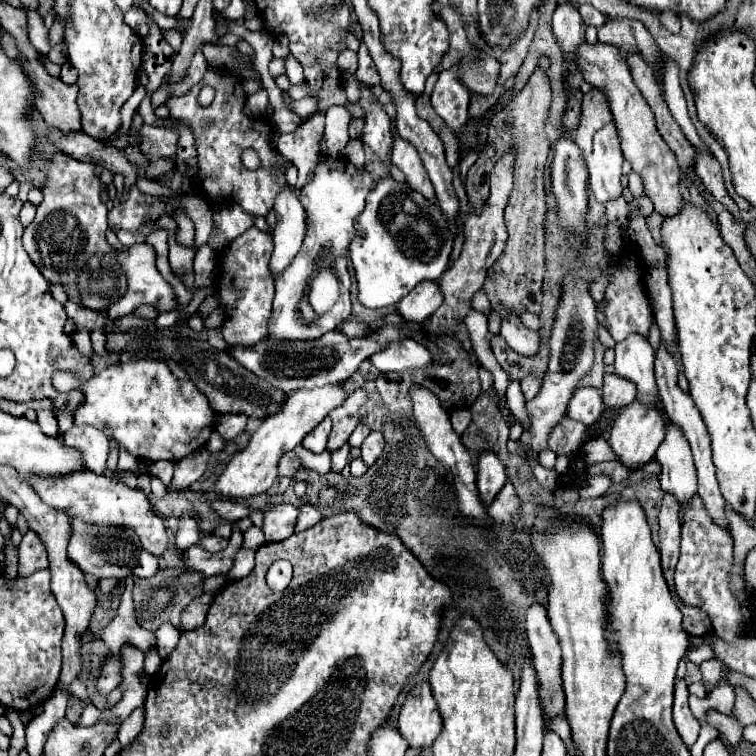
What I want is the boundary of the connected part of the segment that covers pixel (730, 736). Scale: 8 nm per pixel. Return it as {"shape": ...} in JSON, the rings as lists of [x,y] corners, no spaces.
{"shape":[[[709,709],[709,711],[705,713],[705,719],[707,719],[707,723],[709,723],[711,727],[715,727],[715,729],[719,731],[719,735],[721,735],[723,739],[727,739],[729,745],[733,745],[733,747],[739,745],[739,741],[741,741],[741,731],[743,731],[743,729],[739,727],[737,721],[733,721],[733,717],[729,719],[727,715],[723,715],[723,713],[715,711],[715,709]]]}

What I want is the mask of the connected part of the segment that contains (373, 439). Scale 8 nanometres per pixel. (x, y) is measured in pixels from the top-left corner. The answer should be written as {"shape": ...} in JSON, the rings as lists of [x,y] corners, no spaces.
{"shape":[[[373,431],[361,445],[361,457],[365,461],[365,465],[373,465],[375,459],[383,453],[383,447],[385,447],[385,439],[379,431]]]}

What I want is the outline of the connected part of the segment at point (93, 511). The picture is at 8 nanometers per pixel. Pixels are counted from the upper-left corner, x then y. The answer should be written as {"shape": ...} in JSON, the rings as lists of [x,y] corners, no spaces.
{"shape":[[[93,471],[67,475],[65,479],[37,479],[37,477],[23,477],[23,475],[21,479],[29,481],[31,487],[37,491],[37,495],[47,505],[51,505],[57,511],[63,511],[71,521],[81,519],[97,527],[131,529],[139,537],[143,549],[147,549],[153,555],[163,555],[169,549],[165,521],[151,509],[149,499],[139,489],[129,489],[123,483],[113,483],[109,477],[97,475]]]}

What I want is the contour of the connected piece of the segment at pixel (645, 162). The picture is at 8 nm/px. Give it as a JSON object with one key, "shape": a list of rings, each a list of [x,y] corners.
{"shape":[[[587,43],[579,49],[579,55],[581,55],[581,69],[585,81],[603,91],[619,131],[623,157],[631,161],[633,171],[643,177],[645,191],[653,201],[655,211],[659,211],[661,215],[675,215],[683,205],[683,195],[679,189],[679,163],[675,159],[675,153],[667,147],[667,143],[663,143],[663,137],[655,127],[653,111],[649,109],[641,91],[635,87],[627,63],[621,59],[615,47],[605,43],[595,43],[595,45]]]}

